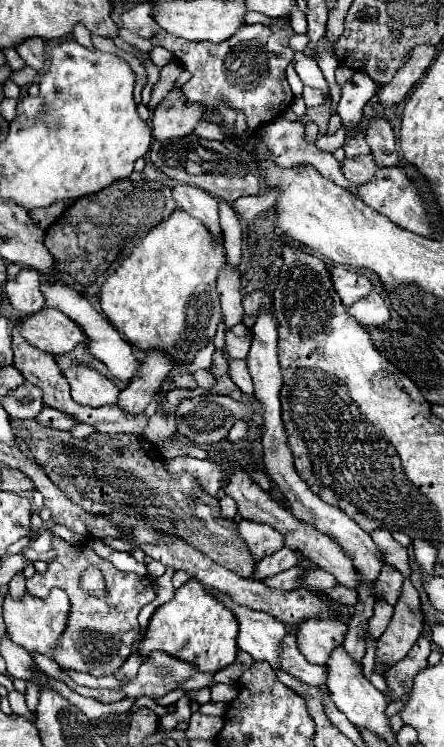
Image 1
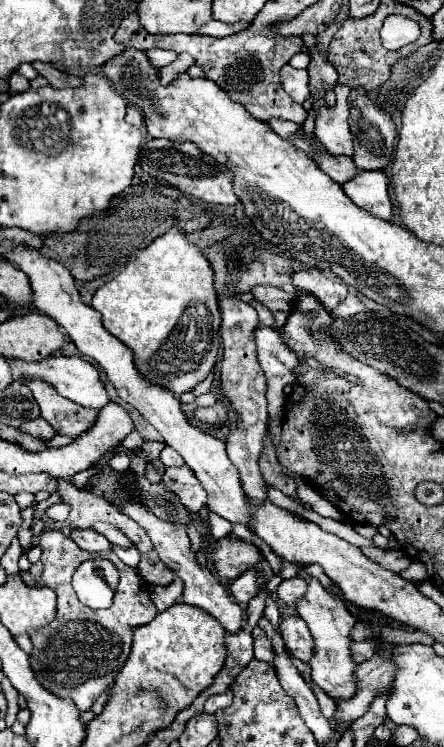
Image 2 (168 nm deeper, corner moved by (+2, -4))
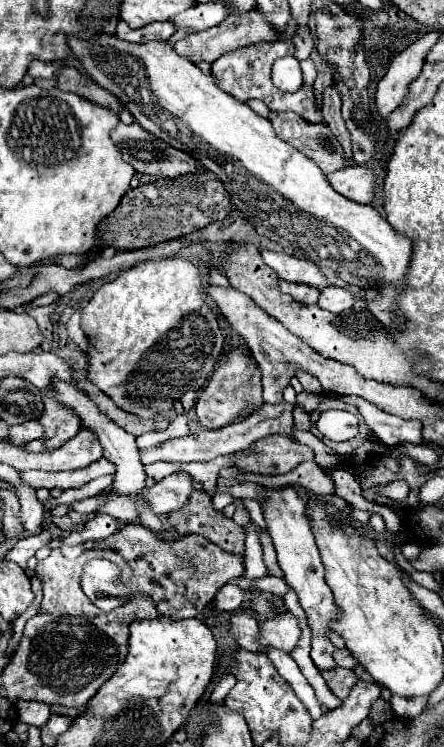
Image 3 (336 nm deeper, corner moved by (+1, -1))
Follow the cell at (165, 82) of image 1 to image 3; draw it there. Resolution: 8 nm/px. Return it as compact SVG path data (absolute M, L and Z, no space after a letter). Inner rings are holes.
M247 11L247 13L237 13L237 15L229 15L225 21L221 21L219 25L211 27L211 29L205 29L205 31L199 31L195 35L187 35L183 37L181 41L177 41L173 45L173 49L189 59L191 63L201 63L201 61L207 61L207 63L213 63L215 59L219 59L221 55L229 53L229 51L235 51L235 49L241 49L245 45L253 45L253 43L261 43L261 41L277 41L277 39L291 39L295 33L295 27L289 25L289 29L285 29L283 33L277 33L275 29L271 29L271 25L265 21L265 17L259 13L259 11Z

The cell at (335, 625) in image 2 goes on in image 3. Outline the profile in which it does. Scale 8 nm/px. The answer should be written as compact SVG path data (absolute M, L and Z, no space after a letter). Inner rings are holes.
M283 487L283 489L263 489L261 499L263 507L263 517L267 521L267 531L275 543L277 549L277 561L279 567L285 573L287 583L297 591L299 603L307 613L309 627L313 629L313 639L311 639L311 659L317 669L331 669L335 667L333 661L333 643L329 641L329 623L337 617L337 605L333 601L333 593L329 585L325 583L325 569L315 545L315 537L309 529L307 517L305 517L305 501L297 495L293 487Z

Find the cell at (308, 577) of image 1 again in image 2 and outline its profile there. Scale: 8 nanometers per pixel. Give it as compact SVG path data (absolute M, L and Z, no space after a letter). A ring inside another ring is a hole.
M290 578L290 580L282 580L282 584L278 586L278 596L284 602L296 602L300 600L308 590L308 580L302 578Z

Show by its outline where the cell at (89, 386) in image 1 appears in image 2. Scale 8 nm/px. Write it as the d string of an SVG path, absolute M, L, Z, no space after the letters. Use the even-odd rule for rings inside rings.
M60 356L60 358L46 358L46 360L40 360L40 362L24 362L24 360L10 360L10 368L12 368L12 376L14 380L20 380L22 376L30 376L30 378L40 378L40 380L46 380L48 384L52 384L60 396L84 406L84 408L94 408L94 410L102 410L110 398L108 398L108 392L100 380L100 374L98 370L82 360L82 358L66 358L66 356Z

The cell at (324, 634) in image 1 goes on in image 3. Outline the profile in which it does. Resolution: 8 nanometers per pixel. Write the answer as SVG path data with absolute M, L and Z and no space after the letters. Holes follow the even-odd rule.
M285 613L285 615L275 615L265 621L259 621L257 641L263 649L275 647L289 653L291 649L297 647L299 635L301 635L299 621L291 613Z

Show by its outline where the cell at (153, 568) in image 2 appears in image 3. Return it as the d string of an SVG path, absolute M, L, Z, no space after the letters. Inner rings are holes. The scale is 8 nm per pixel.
M141 523L123 525L117 533L113 533L107 539L101 539L101 541L85 541L83 549L117 551L129 563L129 567L133 571L131 581L123 583L123 587L117 595L91 597L91 601L103 611L113 611L115 607L123 605L121 597L131 597L133 593L145 593L147 597L151 597L155 601L157 611L165 617L171 617L171 619L197 617L205 611L205 607L215 597L215 593L225 583L229 583L245 573L241 557L235 557L233 553L227 553L223 549L219 551L217 545L209 543L201 535L183 535L183 537L177 537L175 541L171 541L171 545L169 545L169 541L163 541L161 537L153 535Z

